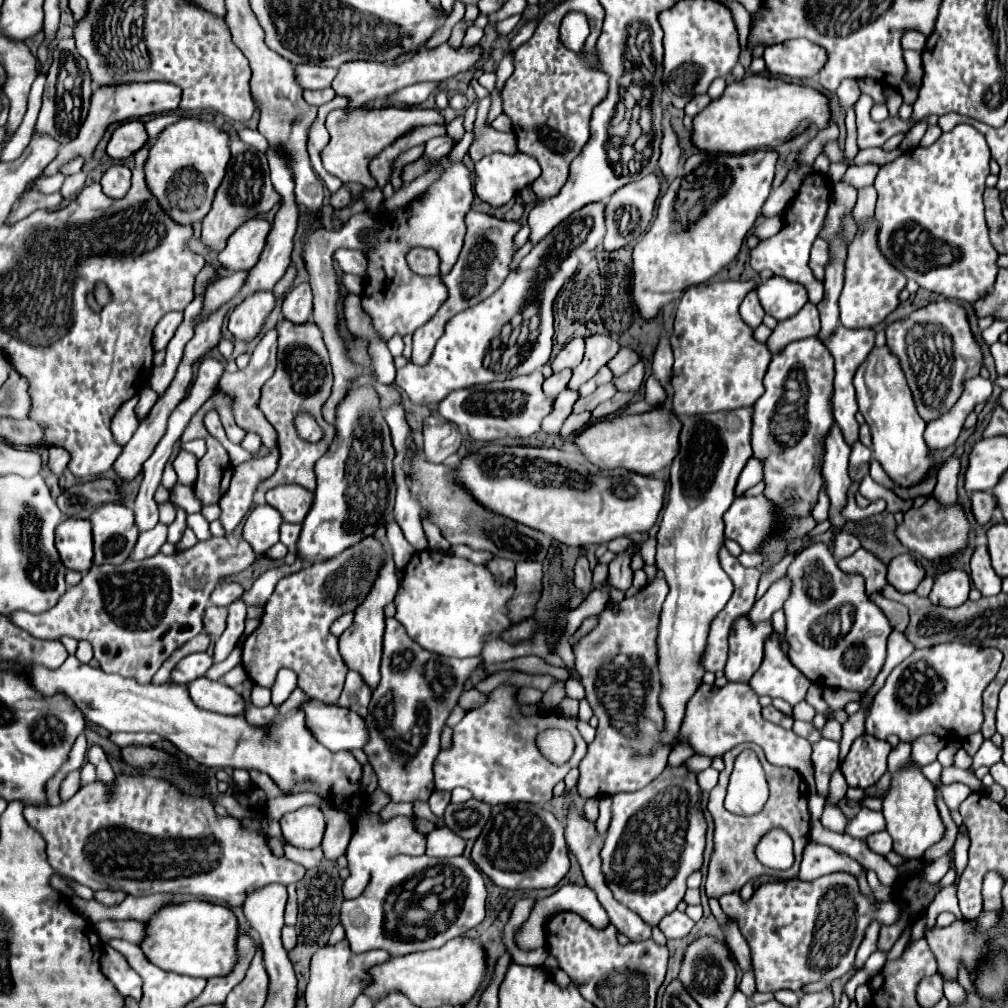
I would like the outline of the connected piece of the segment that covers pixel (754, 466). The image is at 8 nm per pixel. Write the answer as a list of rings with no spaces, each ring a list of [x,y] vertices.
[[[752,456],[748,460],[748,464],[744,466],[740,478],[738,478],[738,484],[736,484],[736,496],[744,496],[744,492],[752,486],[756,486],[758,482],[764,480],[764,462],[758,460],[756,456]]]

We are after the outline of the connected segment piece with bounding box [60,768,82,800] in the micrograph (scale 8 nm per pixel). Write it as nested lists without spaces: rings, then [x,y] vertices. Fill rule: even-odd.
[[[80,768],[78,770],[72,770],[70,774],[68,774],[68,778],[62,782],[62,786],[60,786],[60,798],[62,800],[68,800],[76,790],[80,790]]]

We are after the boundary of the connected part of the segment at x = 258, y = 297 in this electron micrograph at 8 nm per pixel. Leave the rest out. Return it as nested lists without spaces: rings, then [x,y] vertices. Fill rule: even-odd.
[[[254,292],[246,296],[230,314],[228,330],[234,334],[236,340],[250,342],[258,336],[264,320],[274,308],[274,296],[272,292]]]

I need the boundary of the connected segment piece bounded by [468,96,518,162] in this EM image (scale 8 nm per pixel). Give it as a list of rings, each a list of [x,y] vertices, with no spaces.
[[[487,96],[479,100],[476,120],[474,120],[474,142],[468,150],[470,160],[478,162],[484,156],[492,152],[506,152],[506,154],[516,154],[516,134],[508,132],[498,132],[494,130],[486,120],[491,105],[491,98]]]

